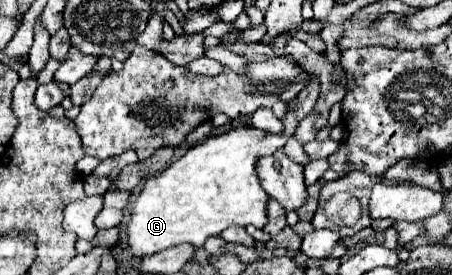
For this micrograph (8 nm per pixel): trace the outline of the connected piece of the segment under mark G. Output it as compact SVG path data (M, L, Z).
M312 75L310 83L298 93L298 101L300 107L294 111L288 111L284 121L284 133L282 135L264 135L262 131L254 129L254 127L240 127L234 129L230 133L218 135L218 137L210 137L204 143L192 147L184 157L180 157L178 161L174 161L170 167L164 169L158 175L152 175L146 179L142 193L138 195L134 209L130 213L130 221L128 221L128 249L132 251L132 255L144 257L144 255L152 255L158 251L164 251L168 247L180 245L180 243L190 243L192 247L200 249L204 247L204 241L208 237L220 235L224 229L236 225L236 227L248 227L254 225L256 229L262 229L266 225L266 201L268 195L262 189L258 177L256 177L256 161L262 155L270 155L276 149L284 147L284 143L288 141L288 137L294 135L298 123L302 121L302 117L306 113L312 111L312 107L316 105L320 95L320 85L318 85L318 77Z

